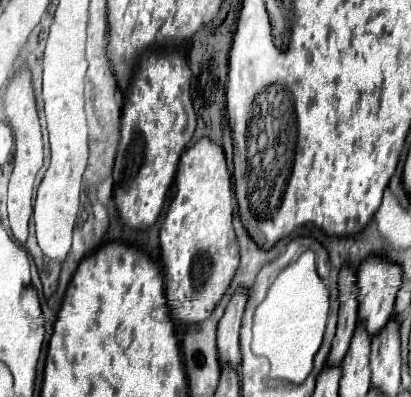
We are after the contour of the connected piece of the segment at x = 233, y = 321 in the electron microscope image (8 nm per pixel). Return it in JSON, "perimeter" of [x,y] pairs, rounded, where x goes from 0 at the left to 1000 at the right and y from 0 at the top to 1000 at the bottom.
{"perimeter":[[[572,736],[538,811],[528,826],[528,877],[533,877],[533,907],[538,917],[557,912],[562,922],[586,917],[586,877],[582,877],[582,831],[586,831],[586,801],[601,766],[596,736]]]}

